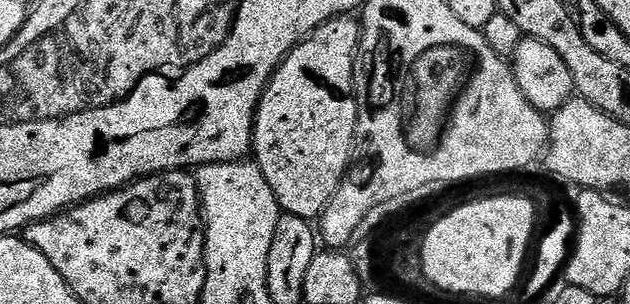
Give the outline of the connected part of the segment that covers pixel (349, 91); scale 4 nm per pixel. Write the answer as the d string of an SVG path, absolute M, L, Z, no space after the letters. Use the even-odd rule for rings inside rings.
M343 16L328 20L316 28L278 66L254 114L252 158L258 163L268 188L285 213L307 220L321 219L326 205L340 188L356 154L358 99L354 93L354 64L358 56L360 22L357 17Z

